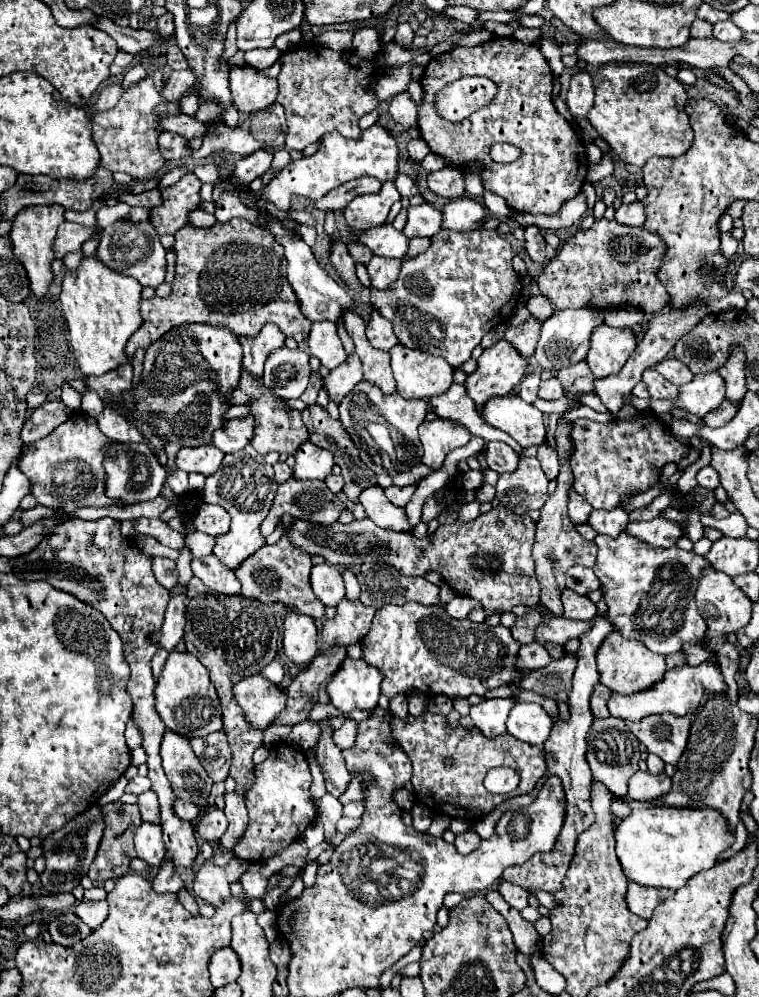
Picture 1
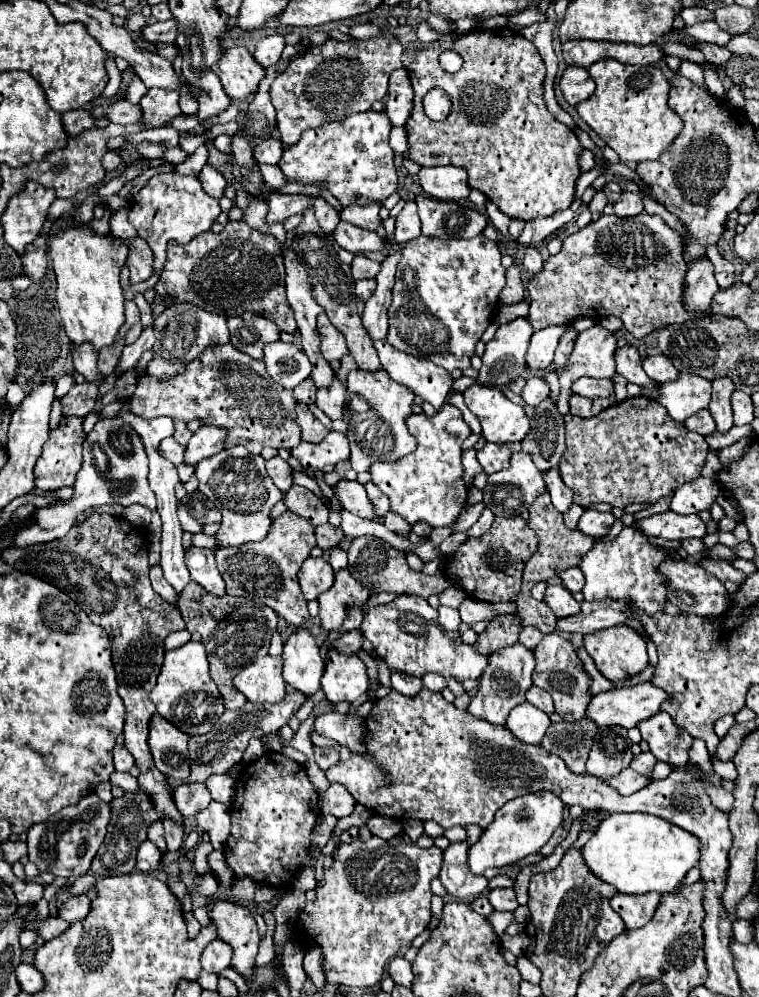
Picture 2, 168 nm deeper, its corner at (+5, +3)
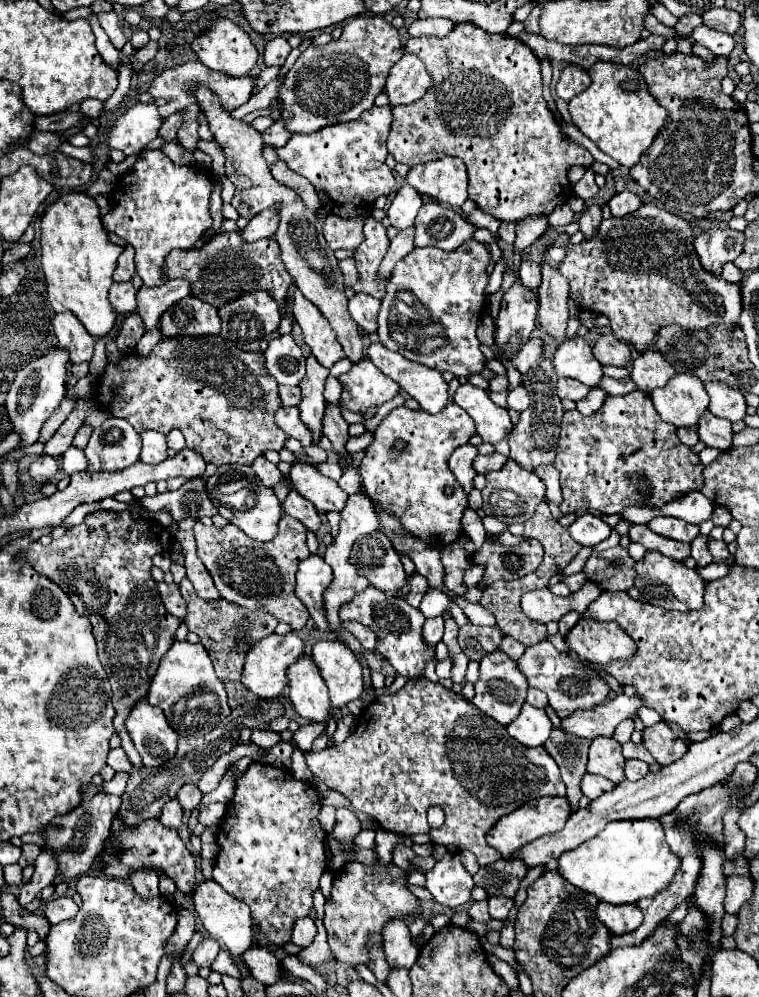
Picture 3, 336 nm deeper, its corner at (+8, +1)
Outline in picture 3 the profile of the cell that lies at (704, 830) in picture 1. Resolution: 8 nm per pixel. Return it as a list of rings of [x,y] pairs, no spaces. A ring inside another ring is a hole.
[[[622,820],[610,822],[600,834],[580,844],[576,850],[558,858],[556,870],[564,880],[582,892],[594,894],[600,902],[632,904],[666,888],[676,874],[680,860],[668,852],[664,830],[658,820]]]

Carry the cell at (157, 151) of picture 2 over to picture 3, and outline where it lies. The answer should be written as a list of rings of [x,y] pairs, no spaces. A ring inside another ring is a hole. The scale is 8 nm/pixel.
[[[136,104],[112,124],[108,144],[110,148],[122,150],[126,156],[138,154],[158,136],[160,126],[162,118],[154,104]]]

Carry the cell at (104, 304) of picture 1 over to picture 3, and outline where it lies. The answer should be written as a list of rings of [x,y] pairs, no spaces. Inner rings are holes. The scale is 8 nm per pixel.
[[[70,192],[50,204],[42,216],[42,272],[48,286],[48,298],[54,310],[70,310],[92,336],[106,336],[116,322],[108,290],[112,272],[122,254],[118,244],[112,244],[100,222],[100,210],[94,198],[84,192]]]

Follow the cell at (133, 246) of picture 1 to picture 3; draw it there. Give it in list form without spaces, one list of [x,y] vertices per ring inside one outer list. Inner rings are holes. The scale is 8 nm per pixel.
[[[114,282],[110,288],[108,300],[110,300],[116,316],[134,312],[136,310],[136,290],[134,290],[132,282]]]

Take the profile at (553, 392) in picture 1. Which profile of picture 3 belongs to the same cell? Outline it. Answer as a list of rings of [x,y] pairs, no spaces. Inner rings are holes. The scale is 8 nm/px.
[[[522,384],[516,386],[514,390],[510,390],[508,408],[516,410],[516,412],[524,412],[528,408],[528,402],[530,402],[530,398],[528,398],[528,392],[526,392],[526,388]]]

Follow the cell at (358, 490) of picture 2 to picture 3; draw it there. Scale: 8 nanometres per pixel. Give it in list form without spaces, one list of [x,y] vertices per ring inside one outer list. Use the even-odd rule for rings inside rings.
[[[294,462],[288,480],[298,494],[302,494],[306,500],[314,504],[318,514],[324,514],[328,510],[340,512],[346,504],[348,494],[330,478],[322,476],[312,464],[306,462]]]

